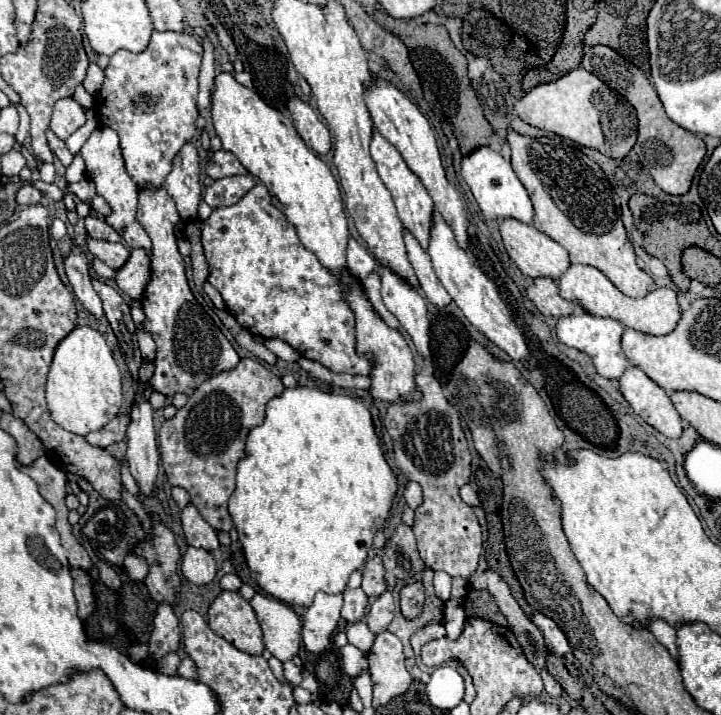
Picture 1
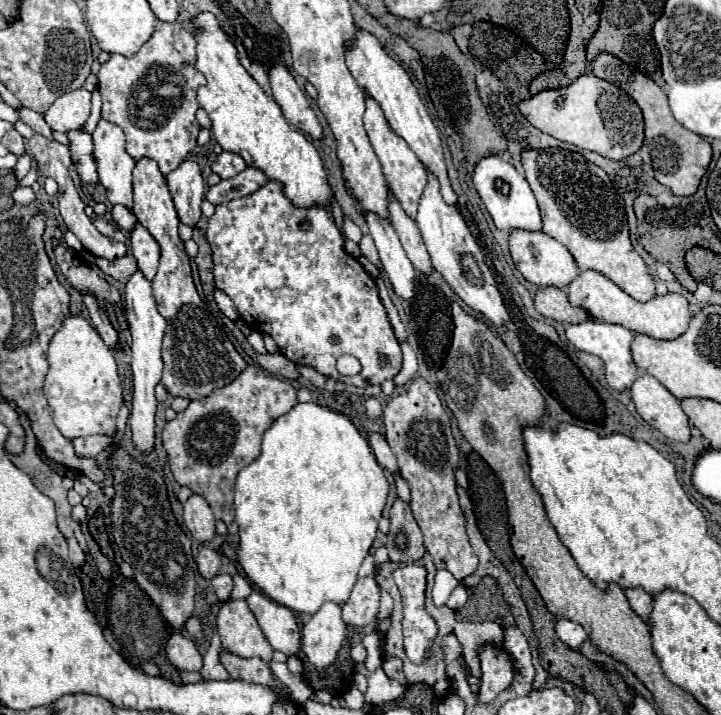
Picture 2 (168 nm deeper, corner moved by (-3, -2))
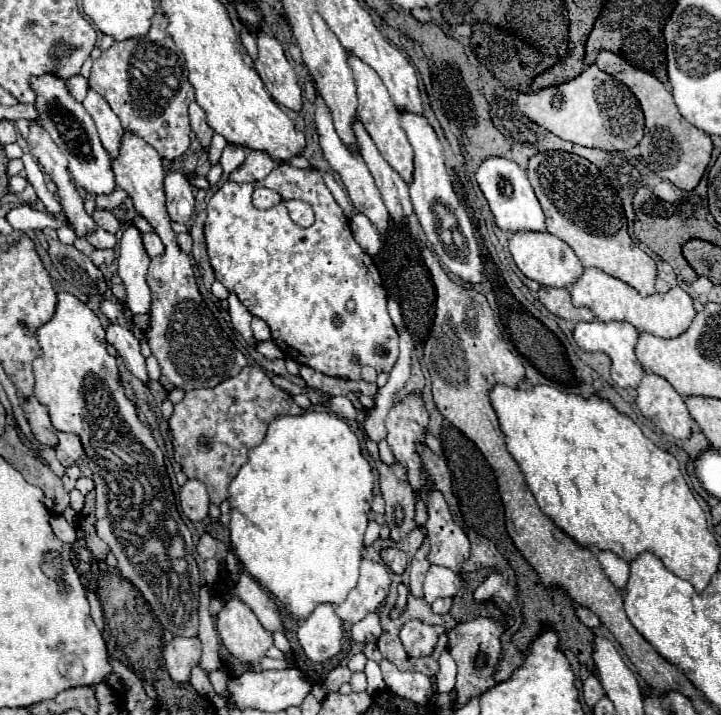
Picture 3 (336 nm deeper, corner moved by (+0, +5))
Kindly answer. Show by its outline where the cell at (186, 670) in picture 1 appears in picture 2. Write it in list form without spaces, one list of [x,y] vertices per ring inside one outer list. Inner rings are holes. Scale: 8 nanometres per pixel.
[[[214,626],[214,642],[210,642],[210,648],[204,652],[204,666],[200,670],[200,674],[206,678],[206,680],[228,680],[230,674],[228,670],[222,666],[220,662],[220,638],[216,634],[216,626]]]

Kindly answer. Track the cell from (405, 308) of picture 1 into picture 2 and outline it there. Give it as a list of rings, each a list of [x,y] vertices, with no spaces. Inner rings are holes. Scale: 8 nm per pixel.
[[[364,212],[364,218],[368,222],[370,234],[376,242],[376,248],[380,252],[380,260],[384,264],[384,272],[394,288],[394,292],[412,302],[414,298],[414,268],[398,240],[398,234],[388,218],[380,218],[378,214]]]

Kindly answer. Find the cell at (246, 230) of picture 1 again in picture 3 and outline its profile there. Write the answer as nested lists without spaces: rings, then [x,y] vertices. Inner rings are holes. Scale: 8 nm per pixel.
[[[281,163],[263,181],[243,185],[233,181],[223,183],[223,187],[215,191],[215,195],[207,203],[205,239],[215,279],[221,281],[227,291],[235,293],[251,315],[263,319],[269,325],[275,345],[283,351],[287,359],[293,359],[301,365],[309,365],[325,375],[349,381],[361,379],[363,365],[373,367],[377,373],[389,373],[393,369],[399,357],[399,337],[387,313],[387,299],[379,271],[373,265],[371,257],[353,239],[349,221],[341,207],[335,203],[329,189],[325,187],[321,171],[295,169],[287,163]],[[255,187],[275,189],[281,195],[281,203],[267,211],[259,211],[251,203]],[[291,199],[301,199],[313,207],[315,223],[311,227],[303,229],[289,219],[287,201]],[[349,299],[355,301],[353,313],[345,309]],[[377,345],[385,345],[385,357],[375,355]]]

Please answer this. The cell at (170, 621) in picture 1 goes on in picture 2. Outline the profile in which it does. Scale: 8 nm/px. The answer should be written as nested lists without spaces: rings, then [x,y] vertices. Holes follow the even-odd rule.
[[[172,634],[166,644],[170,664],[180,672],[198,672],[202,668],[202,654],[194,640],[184,634]]]

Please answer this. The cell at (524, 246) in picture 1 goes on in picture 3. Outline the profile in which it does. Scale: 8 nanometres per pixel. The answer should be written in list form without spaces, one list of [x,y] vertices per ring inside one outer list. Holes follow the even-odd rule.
[[[517,231],[517,233],[513,233],[513,237],[509,239],[509,251],[513,255],[515,265],[521,269],[521,273],[527,279],[537,281],[539,285],[569,289],[575,283],[575,279],[579,279],[583,273],[583,265],[577,259],[577,255],[573,253],[573,249],[565,241],[561,241],[559,237],[555,237],[547,231]]]

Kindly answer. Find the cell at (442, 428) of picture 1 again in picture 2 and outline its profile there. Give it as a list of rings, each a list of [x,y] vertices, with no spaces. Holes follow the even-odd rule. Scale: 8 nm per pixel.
[[[414,378],[408,392],[392,398],[384,408],[386,440],[396,454],[402,478],[410,484],[412,514],[424,534],[424,546],[430,552],[434,566],[448,570],[456,580],[470,576],[478,558],[472,552],[464,516],[458,506],[454,468],[458,466],[458,446],[450,432],[450,418],[442,408],[436,390],[424,380]]]

